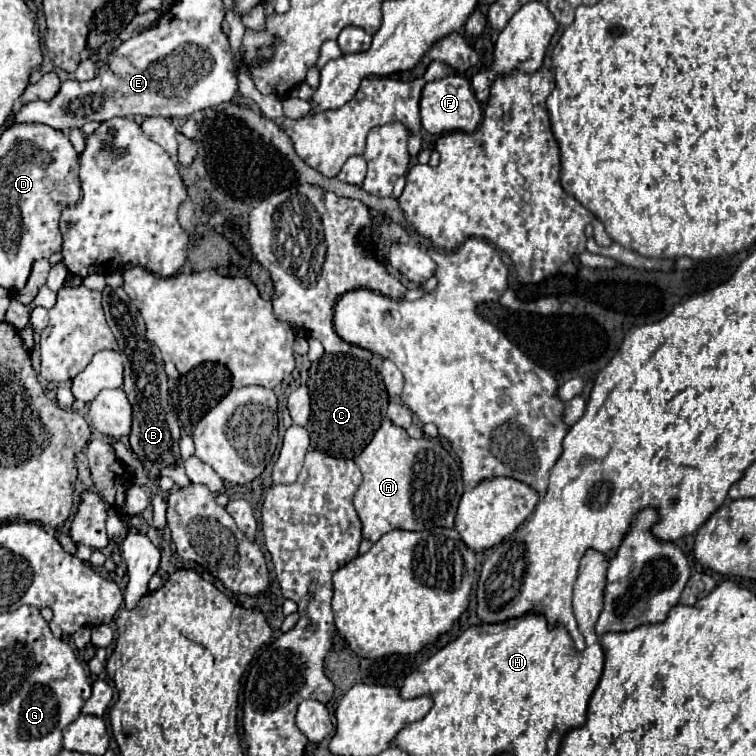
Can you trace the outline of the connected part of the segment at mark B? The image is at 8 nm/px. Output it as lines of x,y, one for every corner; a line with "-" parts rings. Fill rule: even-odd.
106,286
102,294
104,294
102,306
104,306
108,326
112,328
118,340
120,352
124,356
124,386
122,388
134,410
132,434
130,434
132,452
138,456
138,460
144,464
144,468
152,476
170,476
180,488
190,486
190,480
184,474
184,462
178,450
180,426
178,426
178,416
174,408
170,408
170,402
168,402
166,372
164,372
164,360
160,356
160,350
156,350
152,342
148,342
144,320
140,312
134,310
130,296
122,288

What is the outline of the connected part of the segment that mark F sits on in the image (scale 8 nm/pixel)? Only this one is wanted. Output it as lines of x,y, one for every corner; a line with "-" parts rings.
450,74
440,80
432,80
424,86
420,96
420,118
428,134
440,136
446,132
472,132
482,120
482,104
476,100
470,82
460,74

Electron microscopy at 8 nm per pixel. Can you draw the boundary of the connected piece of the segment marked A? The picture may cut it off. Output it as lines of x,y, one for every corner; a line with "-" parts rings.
384,420
378,432
374,434
372,442
362,450
356,458
358,468
362,470
362,484
354,494
354,508
362,522
362,538
370,540
372,544
380,540
388,530
428,530
428,528
452,528
458,502
464,492
462,484
462,470
460,464
442,448
438,440
420,438
414,440
406,434
404,428
394,426
390,420

